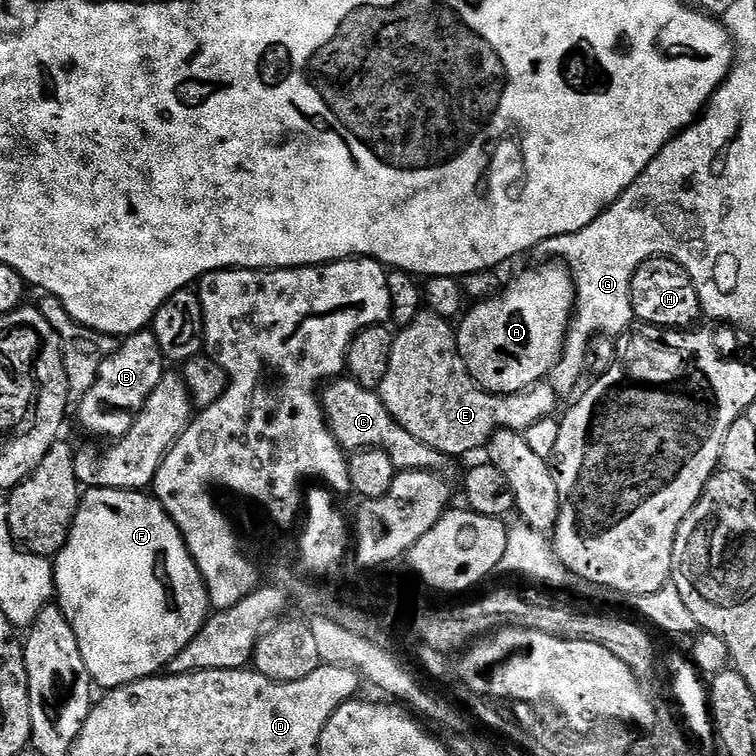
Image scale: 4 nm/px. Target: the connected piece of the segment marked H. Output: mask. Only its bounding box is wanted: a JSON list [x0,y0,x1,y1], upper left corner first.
[631,256,701,330]

